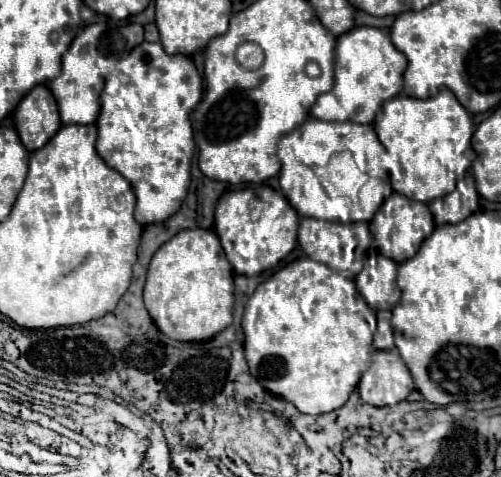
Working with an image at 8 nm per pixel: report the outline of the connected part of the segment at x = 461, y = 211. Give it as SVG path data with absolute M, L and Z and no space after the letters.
M470 175L460 180L452 193L430 203L430 211L434 215L436 225L460 223L462 219L479 210L479 195L475 181Z

